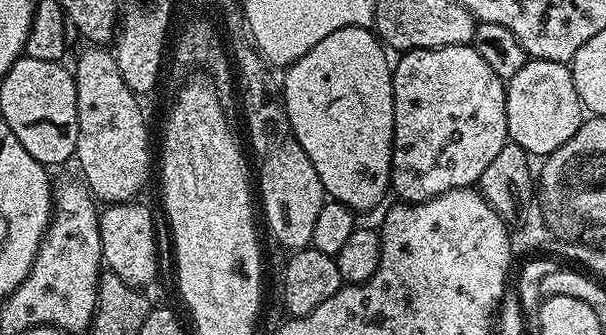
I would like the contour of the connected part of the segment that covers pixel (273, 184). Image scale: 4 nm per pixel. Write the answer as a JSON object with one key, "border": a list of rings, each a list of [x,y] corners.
{"border":[[[288,139],[277,145],[263,161],[258,201],[259,204],[260,201],[264,204],[264,221],[268,224],[269,231],[276,236],[277,243],[285,245],[288,251],[309,248],[318,211],[322,211],[326,200],[322,179],[318,179],[318,171],[314,171],[310,155],[306,155],[306,151],[302,151],[302,147],[295,140]]]}

